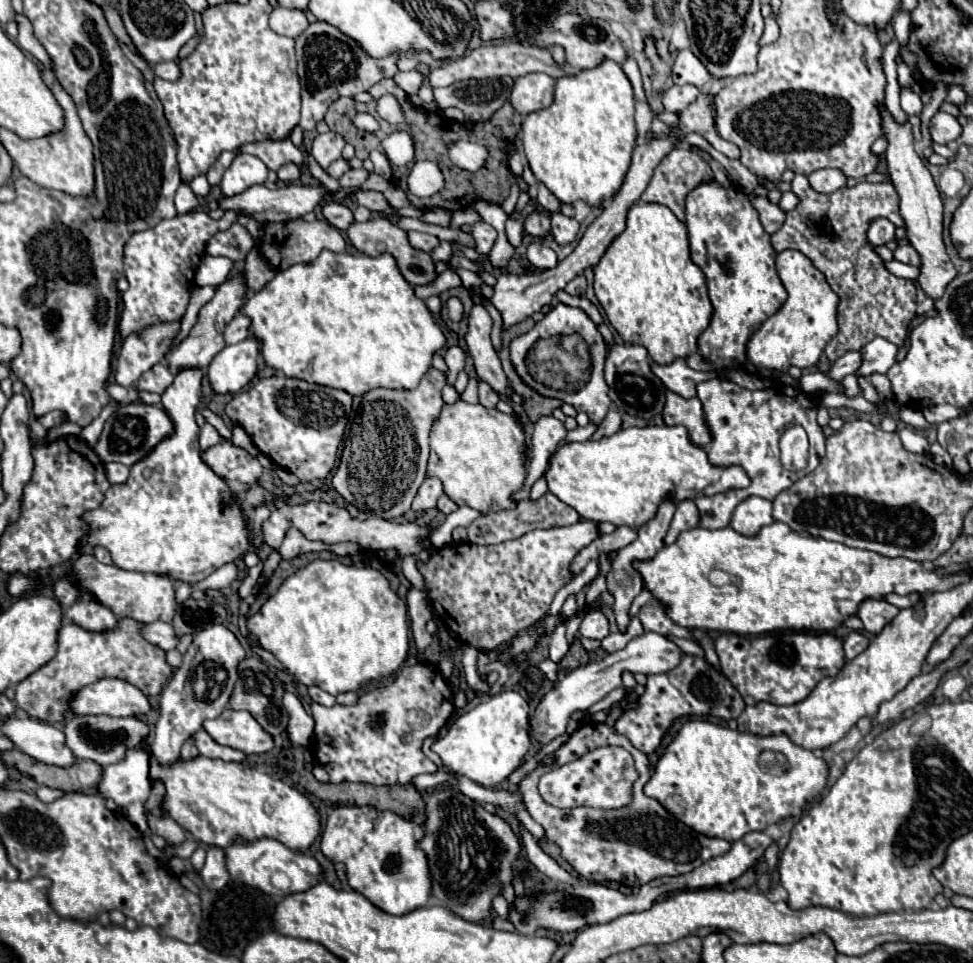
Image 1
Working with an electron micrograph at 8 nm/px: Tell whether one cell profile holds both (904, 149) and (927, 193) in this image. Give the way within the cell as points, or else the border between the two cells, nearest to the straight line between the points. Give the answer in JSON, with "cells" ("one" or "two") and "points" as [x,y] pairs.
{"cells":"one","points":[[915,172]]}

